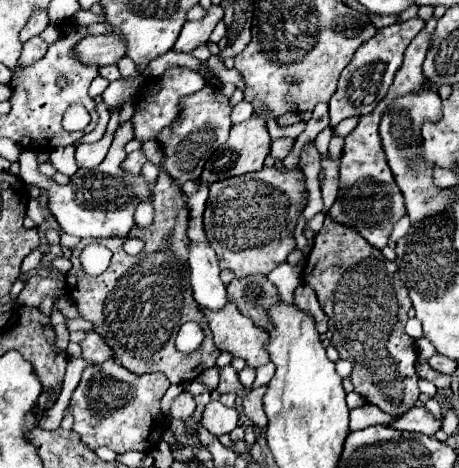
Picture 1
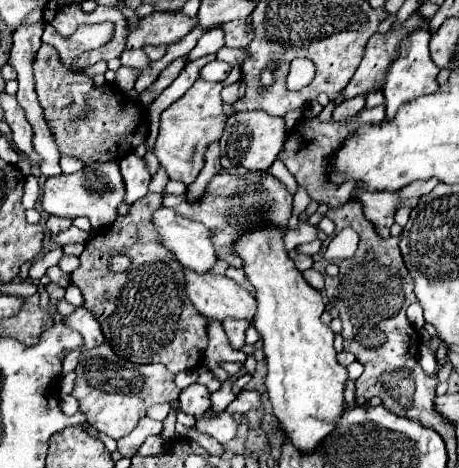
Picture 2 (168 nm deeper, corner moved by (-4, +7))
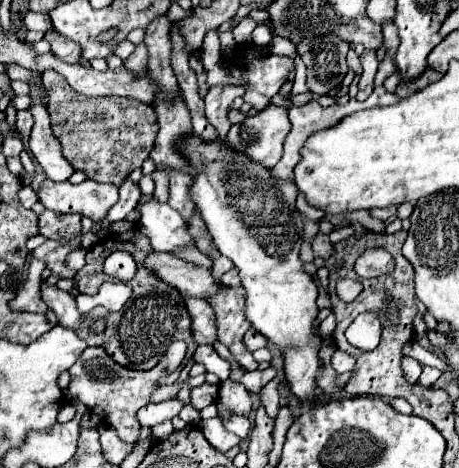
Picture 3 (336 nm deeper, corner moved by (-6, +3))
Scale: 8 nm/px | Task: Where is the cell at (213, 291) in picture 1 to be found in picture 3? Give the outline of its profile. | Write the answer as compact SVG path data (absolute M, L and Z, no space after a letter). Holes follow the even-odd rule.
M158 201L140 203L138 229L150 239L154 251L170 253L176 247L184 245L194 247L186 223L182 221L180 213L172 209L168 203L158 203Z

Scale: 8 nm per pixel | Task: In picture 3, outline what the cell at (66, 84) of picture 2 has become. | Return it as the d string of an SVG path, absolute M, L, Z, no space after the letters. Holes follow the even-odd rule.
M52 69L42 73L42 81L50 97L48 113L52 119L52 131L62 143L66 159L78 171L86 171L88 179L98 183L106 181L120 187L134 169L142 167L158 135L158 117L152 107L128 97L80 95Z

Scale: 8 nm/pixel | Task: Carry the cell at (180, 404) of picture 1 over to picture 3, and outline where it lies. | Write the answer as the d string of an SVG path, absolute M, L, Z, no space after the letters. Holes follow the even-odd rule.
M204 383L200 387L194 387L192 389L192 395L190 395L190 405L198 411L202 411L204 407L208 407L210 403L216 403L218 399L218 385L210 385L210 383Z

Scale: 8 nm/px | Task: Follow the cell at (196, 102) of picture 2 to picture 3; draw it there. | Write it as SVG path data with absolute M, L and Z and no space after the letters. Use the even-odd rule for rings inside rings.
M170 173L170 197L168 197L168 205L174 207L182 219L186 219L186 225L190 223L192 215L194 215L194 205L190 199L190 185L192 185L192 177L188 173Z

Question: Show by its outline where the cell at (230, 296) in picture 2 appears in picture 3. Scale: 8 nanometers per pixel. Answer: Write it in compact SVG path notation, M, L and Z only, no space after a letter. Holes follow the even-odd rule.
M150 253L144 259L144 267L150 269L160 281L180 291L182 297L210 297L218 289L218 281L204 267L182 261L170 253Z

